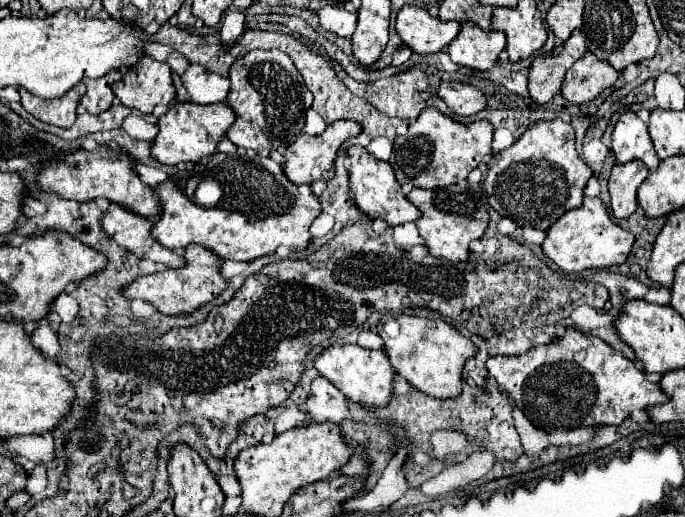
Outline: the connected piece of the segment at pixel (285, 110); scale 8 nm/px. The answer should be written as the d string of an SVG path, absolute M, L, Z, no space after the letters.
M277 49L249 51L231 65L229 79L231 91L227 95L227 105L235 111L237 119L229 127L227 139L237 147L253 151L283 151L299 133L303 133L305 111L313 103L313 93L305 87L301 73L293 67L289 55Z

